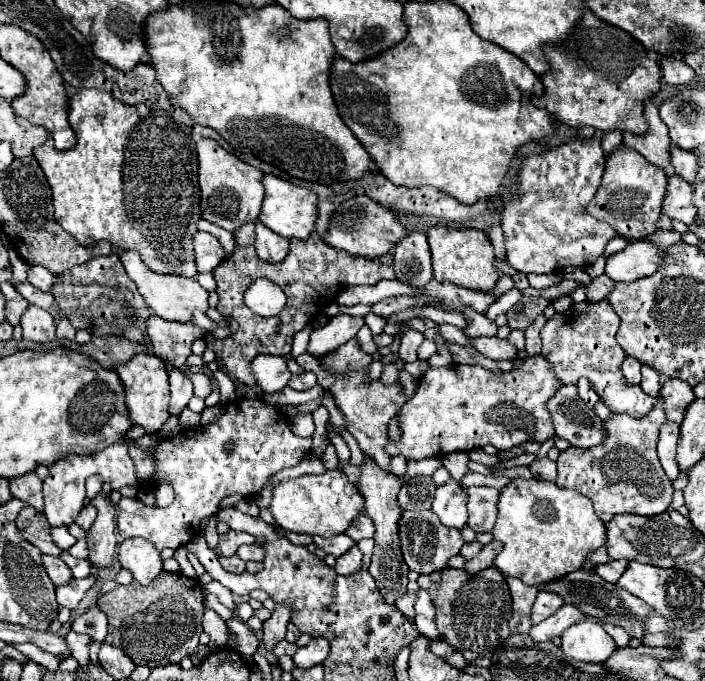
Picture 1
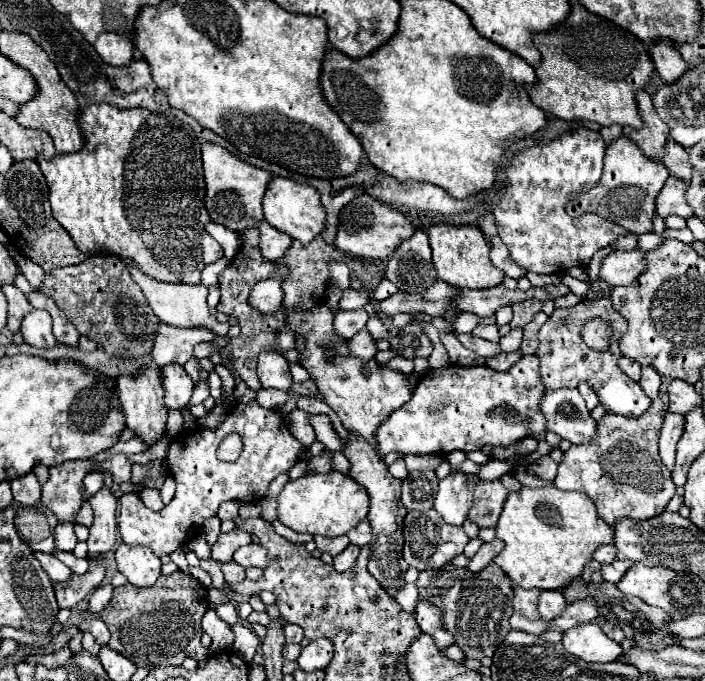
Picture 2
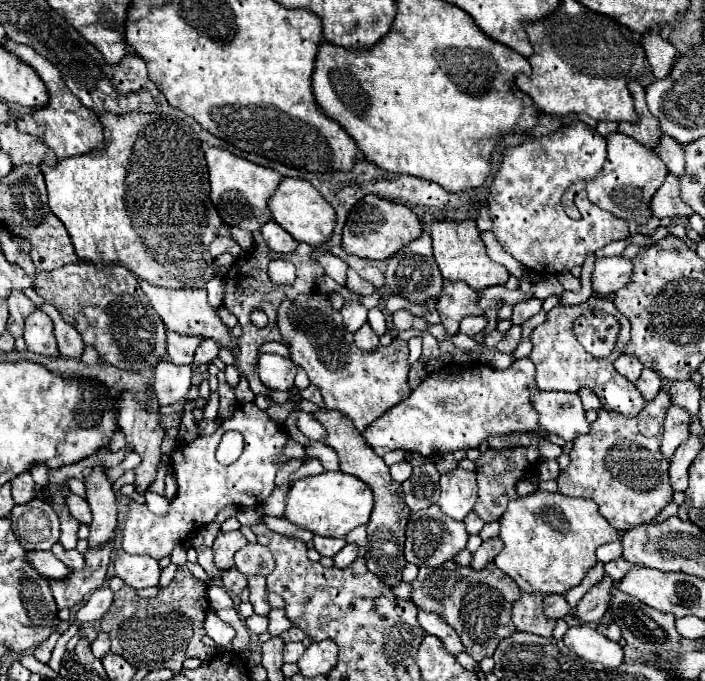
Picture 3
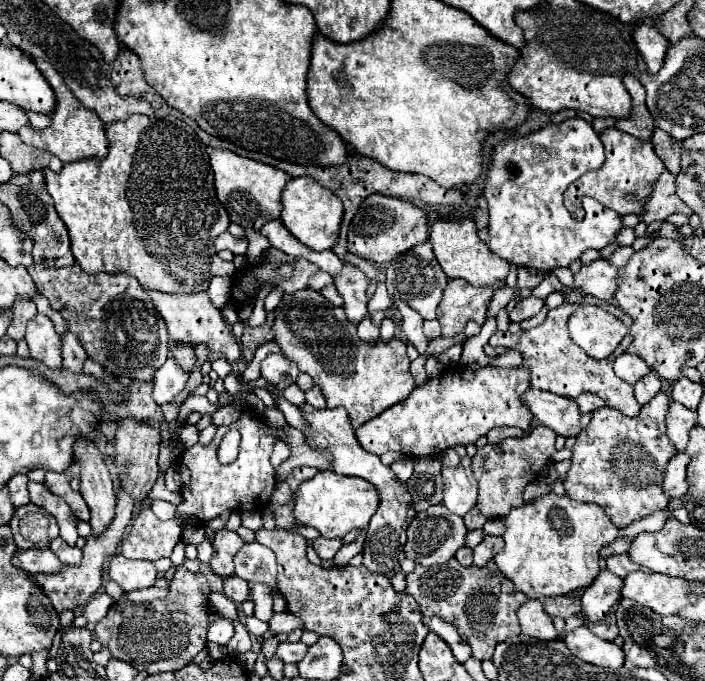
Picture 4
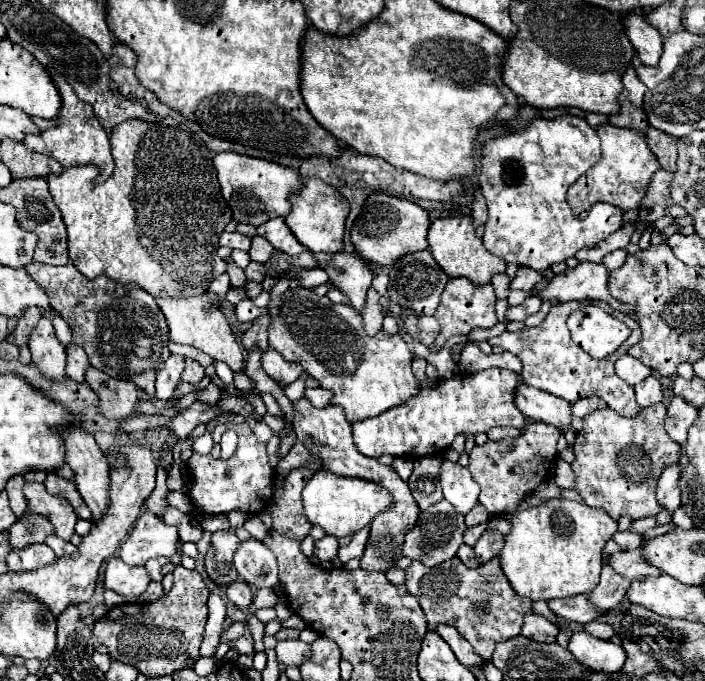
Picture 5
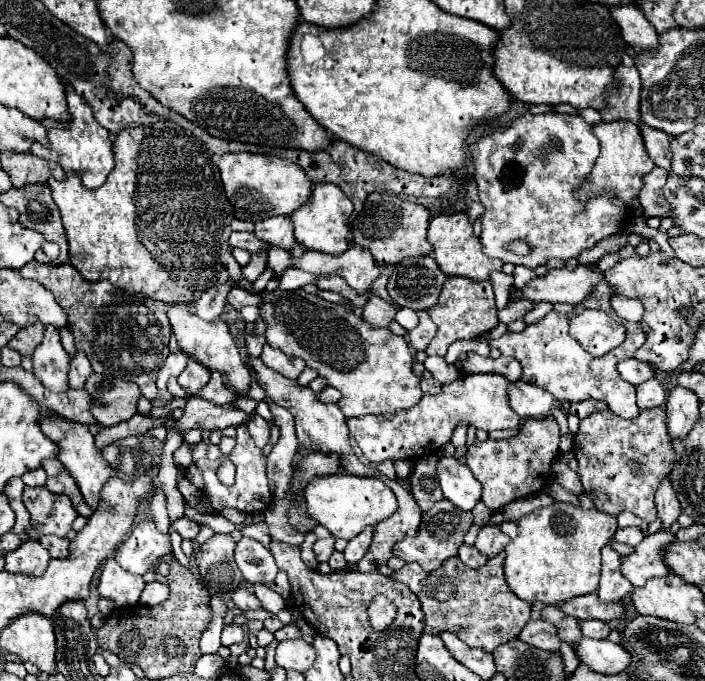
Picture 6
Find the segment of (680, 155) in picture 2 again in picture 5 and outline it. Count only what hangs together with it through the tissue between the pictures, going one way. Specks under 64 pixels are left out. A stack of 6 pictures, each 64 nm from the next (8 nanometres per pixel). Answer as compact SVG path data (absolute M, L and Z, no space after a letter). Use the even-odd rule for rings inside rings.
M648 128L646 142L648 142L648 148L652 150L652 154L656 156L656 160L660 162L660 166L668 172L676 172L676 138L672 138L656 128Z

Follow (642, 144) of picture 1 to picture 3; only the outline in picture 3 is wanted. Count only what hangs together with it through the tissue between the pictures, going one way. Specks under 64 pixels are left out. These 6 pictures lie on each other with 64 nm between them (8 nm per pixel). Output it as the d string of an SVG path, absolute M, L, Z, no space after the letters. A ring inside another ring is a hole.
M628 80L628 88L632 92L634 98L634 106L636 106L636 114L638 114L638 122L636 124L628 124L628 122L620 122L618 132L632 136L634 140L638 140L640 144L648 144L650 148L656 146L656 142L660 140L660 126L658 120L650 114L648 106L646 106L646 98L644 98L644 88L636 82L636 80Z

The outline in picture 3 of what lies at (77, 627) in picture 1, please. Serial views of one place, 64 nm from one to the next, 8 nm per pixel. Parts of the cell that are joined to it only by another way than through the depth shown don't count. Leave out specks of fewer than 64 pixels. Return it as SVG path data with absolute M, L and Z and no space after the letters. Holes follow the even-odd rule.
M98 632L96 640L94 640L94 644L92 644L92 654L94 654L98 660L102 660L108 652L110 652L108 636L106 636L106 634L102 634L102 632Z

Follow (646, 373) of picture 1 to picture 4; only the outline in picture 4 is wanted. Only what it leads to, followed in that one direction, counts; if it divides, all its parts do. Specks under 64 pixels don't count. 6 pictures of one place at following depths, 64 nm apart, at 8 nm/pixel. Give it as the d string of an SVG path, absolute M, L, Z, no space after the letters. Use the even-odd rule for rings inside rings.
M654 372L646 374L640 382L634 384L634 396L640 406L648 404L658 394L658 390L660 390L660 378Z

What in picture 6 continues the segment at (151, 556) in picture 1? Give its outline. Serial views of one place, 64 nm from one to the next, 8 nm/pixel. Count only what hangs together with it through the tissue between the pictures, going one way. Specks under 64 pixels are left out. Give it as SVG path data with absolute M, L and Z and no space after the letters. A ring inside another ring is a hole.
M114 558L106 560L100 580L98 580L98 594L100 598L108 598L116 602L116 606L136 606L140 594L144 590L144 578L126 572L118 566Z

